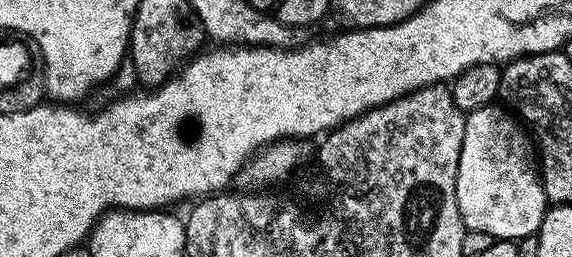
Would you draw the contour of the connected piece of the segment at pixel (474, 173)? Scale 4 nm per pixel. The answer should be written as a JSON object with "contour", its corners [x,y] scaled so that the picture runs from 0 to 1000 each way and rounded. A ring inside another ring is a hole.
{"contour":[[[869,405],[848,409],[815,444],[811,572],[804,572],[804,650],[797,681],[797,790],[816,891],[846,899],[879,938],[904,938],[909,922],[932,922],[939,911],[958,786],[948,724],[944,642],[937,623],[937,580],[921,506],[883,420],[871,420]]]}

